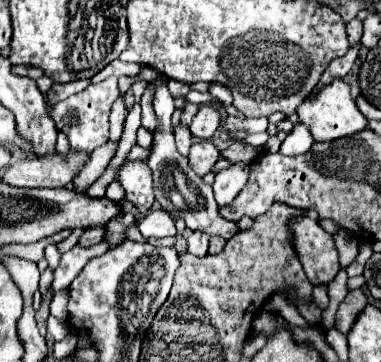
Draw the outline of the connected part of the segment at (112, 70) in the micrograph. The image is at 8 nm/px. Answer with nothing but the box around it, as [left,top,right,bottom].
[90,60,142,84]

